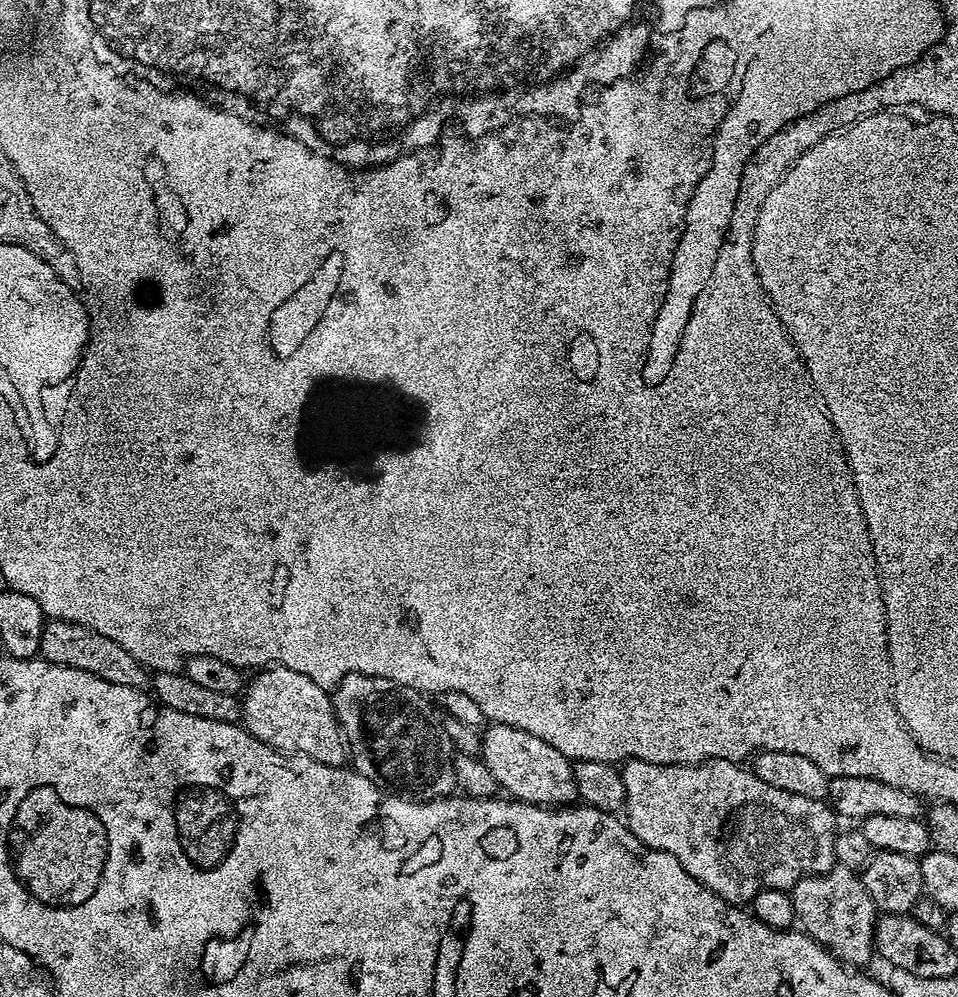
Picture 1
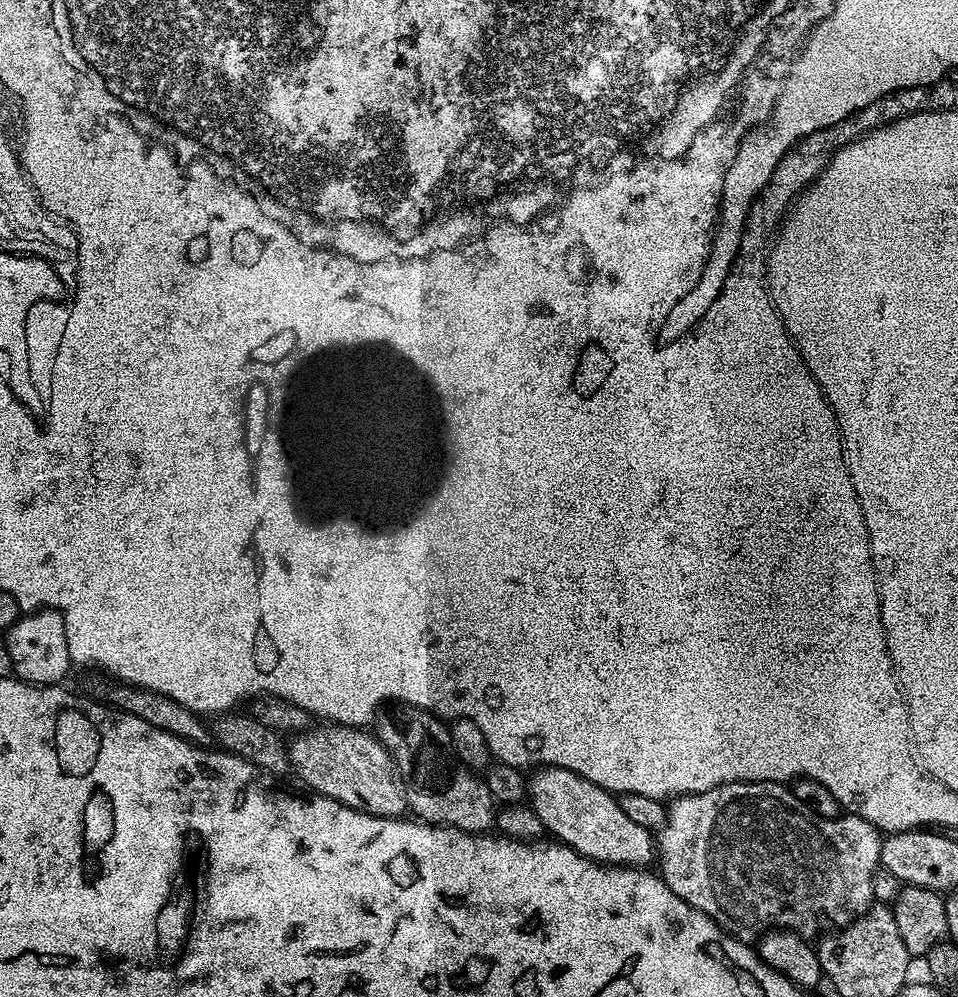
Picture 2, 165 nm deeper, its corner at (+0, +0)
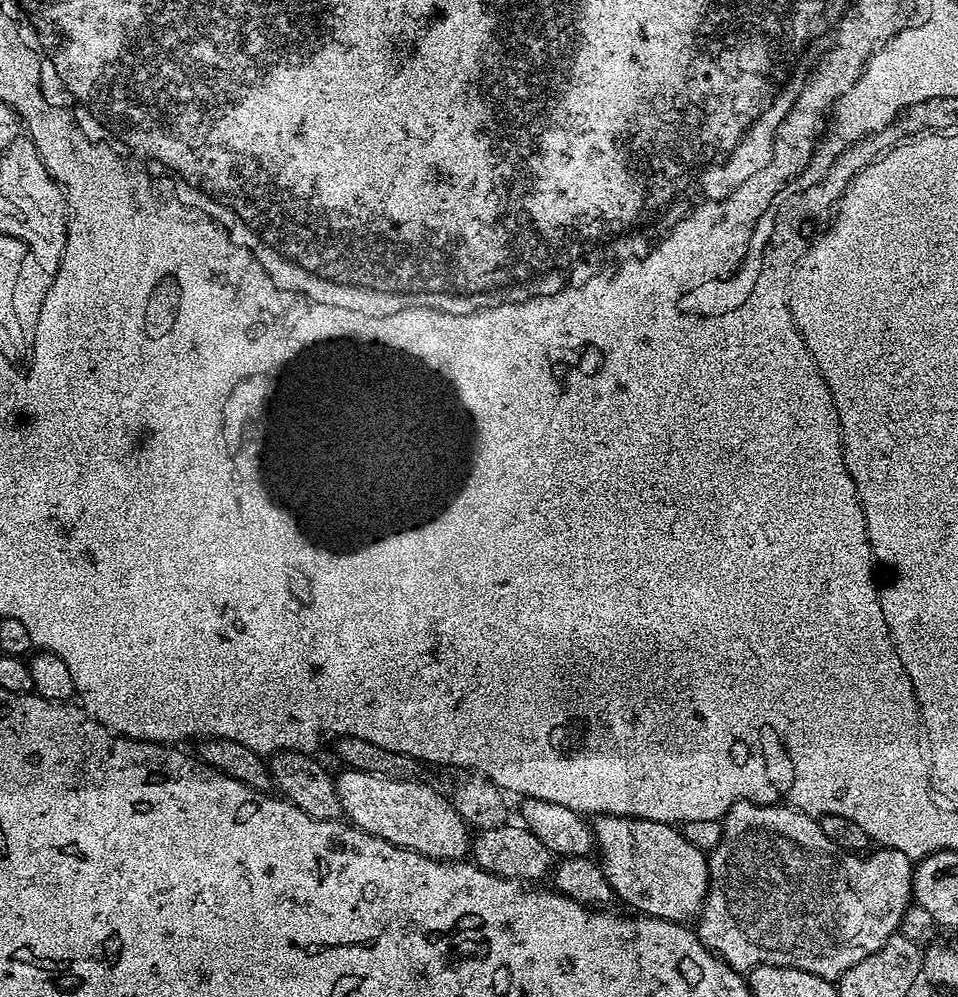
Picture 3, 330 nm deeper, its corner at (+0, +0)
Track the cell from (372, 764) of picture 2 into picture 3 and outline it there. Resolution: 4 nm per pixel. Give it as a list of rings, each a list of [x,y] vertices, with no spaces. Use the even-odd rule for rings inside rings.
[[[344,770],[341,773],[341,776],[335,777],[336,793],[341,813],[352,827],[361,828],[366,834],[374,834],[399,848],[408,848],[411,852],[429,856],[431,860],[460,862],[469,855],[470,828],[457,814],[455,806],[445,793],[443,796],[438,789],[431,788],[428,784],[420,784],[419,779],[395,780],[394,778],[382,778],[378,774],[351,770]]]

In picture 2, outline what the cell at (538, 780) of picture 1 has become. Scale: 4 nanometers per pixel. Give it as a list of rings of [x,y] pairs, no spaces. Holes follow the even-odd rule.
[[[540,766],[535,769],[536,772],[527,777],[526,780],[526,800],[534,810],[534,814],[538,814],[538,818],[542,818],[542,826],[545,833],[553,832],[555,839],[561,844],[575,850],[578,854],[582,854],[591,860],[597,860],[599,864],[611,864],[613,866],[627,866],[629,868],[644,868],[651,865],[654,860],[654,836],[651,831],[642,826],[638,826],[638,822],[634,822],[622,810],[619,799],[613,793],[606,791],[602,786],[598,786],[594,782],[590,782],[586,778],[582,778],[578,774],[574,774],[565,768],[550,768]]]

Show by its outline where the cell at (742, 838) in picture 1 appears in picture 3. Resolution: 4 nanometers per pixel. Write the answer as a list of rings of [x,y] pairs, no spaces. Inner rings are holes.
[[[740,800],[723,818],[718,846],[707,853],[708,893],[704,895],[704,904],[700,907],[698,919],[694,924],[696,936],[709,952],[741,974],[747,974],[751,968],[769,964],[783,968],[797,968],[803,972],[818,974],[822,978],[835,981],[843,972],[850,970],[850,966],[854,966],[858,962],[870,958],[870,954],[882,950],[884,943],[891,936],[897,935],[903,914],[913,903],[912,869],[914,861],[906,854],[902,854],[902,850],[877,847],[875,851],[857,854],[840,849],[834,842],[830,842],[829,838],[826,838],[819,823],[813,817],[806,815],[805,812],[799,812],[797,808],[785,806],[783,803],[754,804],[750,800]]]

